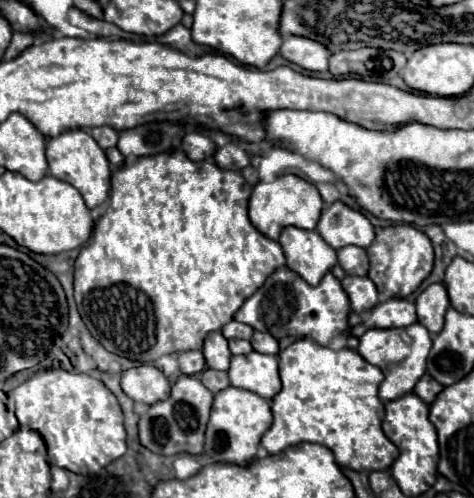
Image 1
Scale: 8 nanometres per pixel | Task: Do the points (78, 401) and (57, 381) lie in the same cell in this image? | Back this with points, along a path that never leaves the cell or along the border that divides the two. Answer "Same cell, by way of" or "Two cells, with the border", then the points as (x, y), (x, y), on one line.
Same cell, by way of (73, 385)

